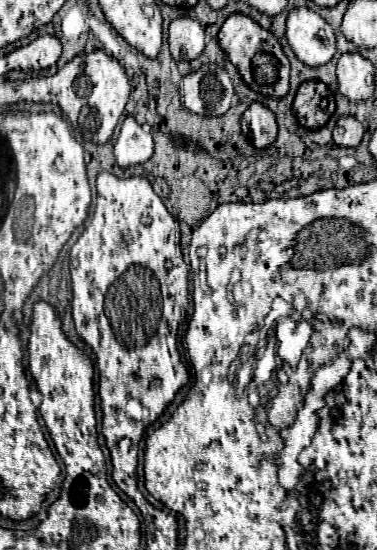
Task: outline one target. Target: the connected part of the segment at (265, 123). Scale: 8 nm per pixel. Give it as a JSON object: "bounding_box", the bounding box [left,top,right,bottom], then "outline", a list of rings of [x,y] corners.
{"bounding_box":[241,103,277,151],"outline":[[[251,103],[249,109],[243,113],[241,123],[247,125],[247,133],[251,135],[251,143],[255,149],[263,151],[275,143],[277,139],[275,115],[261,103]]]}

